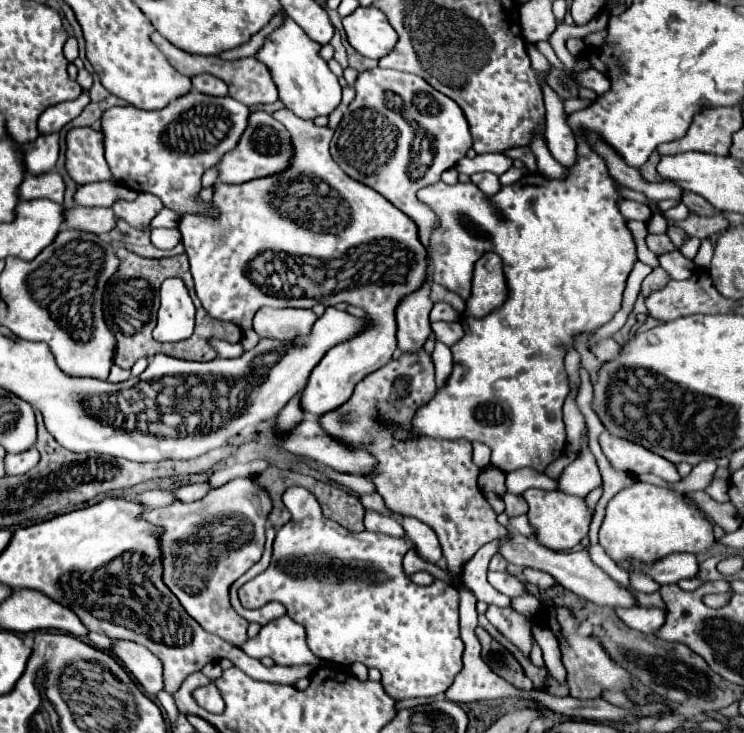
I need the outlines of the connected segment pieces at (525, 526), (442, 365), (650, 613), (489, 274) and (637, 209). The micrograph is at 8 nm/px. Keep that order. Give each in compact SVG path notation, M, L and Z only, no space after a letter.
M519 515L515 519L511 519L511 525L521 533L521 535L527 535L527 537L535 537L535 529L529 525L529 519L527 515Z
M435 339L435 349L433 349L433 363L437 367L437 385L443 385L447 379L447 373L451 373L451 351L445 343Z
M631 607L631 609L615 609L615 615L631 629L635 631L643 631L645 635L655 635L663 623L665 623L665 615L661 609L655 607Z
M485 253L473 271L473 287L471 297L467 299L467 317L481 319L491 311L499 309L509 297L501 257L497 253Z
M622 199L619 202L619 210L627 220L638 220L646 223L652 216L647 205L628 199Z

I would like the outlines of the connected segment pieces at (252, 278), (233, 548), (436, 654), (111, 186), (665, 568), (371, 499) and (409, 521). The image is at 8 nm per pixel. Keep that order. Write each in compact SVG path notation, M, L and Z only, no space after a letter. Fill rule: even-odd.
M287 108L275 111L273 117L281 121L291 133L293 155L289 167L277 175L253 179L239 185L215 183L213 207L219 211L219 215L215 219L197 213L183 215L179 221L179 231L185 237L185 253L191 261L197 297L201 299L205 311L217 321L231 321L247 331L253 327L251 321L257 309L265 305L275 309L307 309L317 303L337 305L345 301L367 311L369 327L363 331L363 335L359 335L359 339L353 339L351 343L339 343L335 349L331 349L311 371L311 381L307 383L309 387L301 393L301 409L319 417L347 403L347 399L351 399L353 395L355 385L363 377L391 361L397 347L395 307L401 297L413 293L425 281L427 251L419 243L417 225L405 213L393 207L375 189L345 175L343 169L331 159L329 143L333 137L333 129L329 125L317 127L313 119L301 119ZM297 257L299 265L305 267L293 267L287 263L291 259L297 265ZM297 285L305 289L305 297L297 297Z
M239 477L219 489L209 491L199 501L193 501L193 503L175 501L167 507L159 507L159 509L141 513L141 519L149 521L151 525L161 529L159 547L161 547L161 563L163 563L163 583L179 599L183 609L193 619L197 619L205 631L219 635L233 647L241 647L247 641L247 625L249 623L239 613L235 613L235 609L231 607L229 587L249 567L253 567L261 559L269 511L271 511L271 499L267 499L267 493L259 491L259 487L255 487L251 477L245 477L245 479Z
M303 487L287 489L283 503L291 513L291 521L277 531L269 569L239 589L243 607L259 609L267 601L283 603L287 615L305 627L307 647L313 655L341 665L361 661L367 667L377 667L383 675L381 683L393 699L433 697L445 693L463 667L457 591L441 579L435 579L429 587L421 587L411 583L405 573L401 575L401 561L409 549L409 543L405 543L403 537L371 531L347 531L339 523L323 517L317 499Z
M101 181L79 185L73 199L81 207L111 207L117 199L135 201L137 193L115 181Z
M669 555L667 559L655 563L655 567L647 567L651 577L659 585L679 583L681 579L693 579L699 575L699 561L695 555Z
M373 493L373 495L361 495L361 505L365 509L373 509L373 511L379 511L383 515L391 515L391 511L385 507L383 499L379 493Z
M403 517L401 527L405 529L405 537L413 543L417 555L423 561L437 563L441 559L441 547L435 531L431 531L427 525L423 525L419 519L413 517Z

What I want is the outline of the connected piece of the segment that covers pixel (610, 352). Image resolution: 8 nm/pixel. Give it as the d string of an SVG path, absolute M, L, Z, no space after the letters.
M601 339L601 341L597 341L597 343L593 345L591 351L595 353L595 357L597 357L601 363L605 363L607 359L613 359L613 357L619 353L619 345L617 345L613 339Z

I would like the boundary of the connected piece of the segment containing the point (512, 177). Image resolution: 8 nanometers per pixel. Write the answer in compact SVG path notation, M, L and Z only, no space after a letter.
M512 166L508 171L499 177L500 183L502 185L510 185L516 183L519 181L519 179L521 179L521 177L525 176L527 172L528 171L525 167L516 168Z

